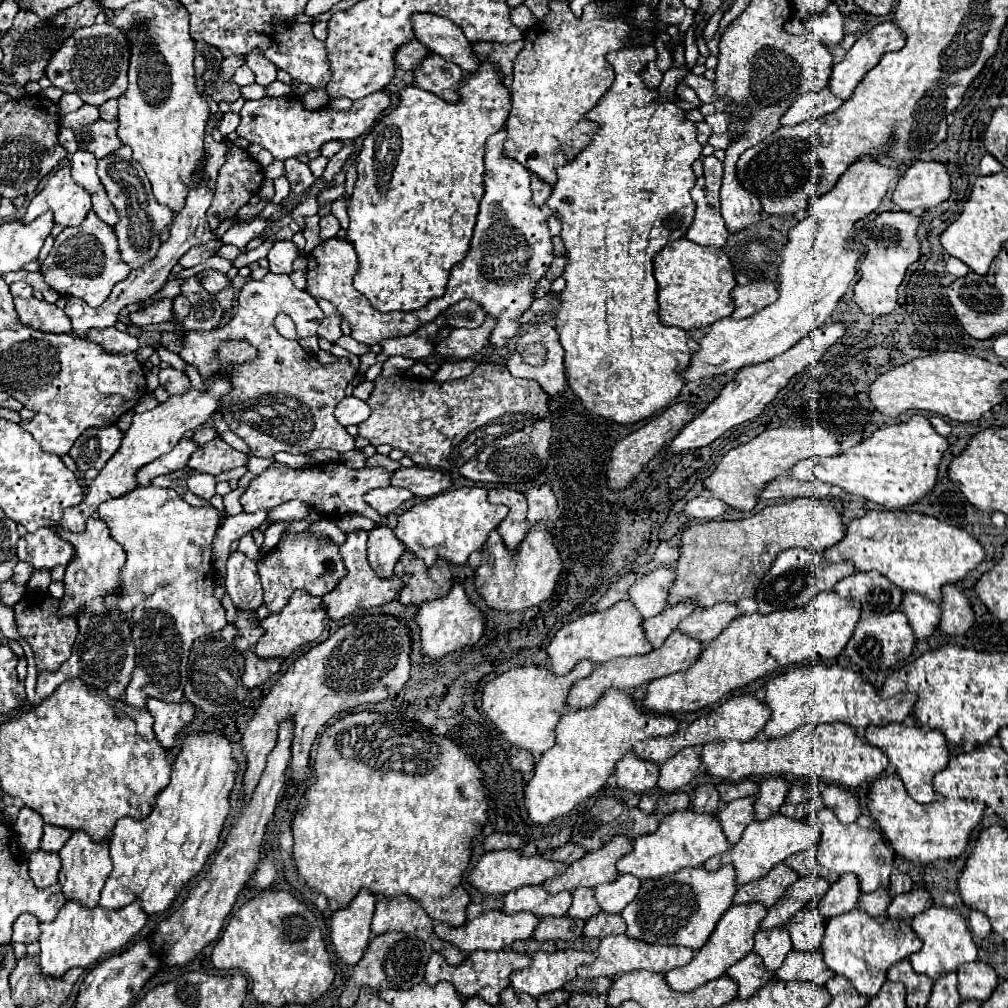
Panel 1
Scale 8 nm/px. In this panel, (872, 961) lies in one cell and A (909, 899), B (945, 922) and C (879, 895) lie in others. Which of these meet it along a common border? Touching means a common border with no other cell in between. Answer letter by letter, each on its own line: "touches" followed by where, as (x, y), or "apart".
A: touches (897, 919)
B: touches (919, 938)
C: touches (870, 914)

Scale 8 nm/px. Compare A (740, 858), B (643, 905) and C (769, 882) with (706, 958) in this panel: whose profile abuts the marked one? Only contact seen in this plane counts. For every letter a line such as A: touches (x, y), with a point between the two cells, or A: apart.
A: apart
B: touches (716, 926)
C: touches (752, 902)

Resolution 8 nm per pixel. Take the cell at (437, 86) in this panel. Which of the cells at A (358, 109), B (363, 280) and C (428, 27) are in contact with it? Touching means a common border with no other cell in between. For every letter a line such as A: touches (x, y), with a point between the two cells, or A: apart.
A: apart
B: touches (442, 98)
C: touches (448, 61)

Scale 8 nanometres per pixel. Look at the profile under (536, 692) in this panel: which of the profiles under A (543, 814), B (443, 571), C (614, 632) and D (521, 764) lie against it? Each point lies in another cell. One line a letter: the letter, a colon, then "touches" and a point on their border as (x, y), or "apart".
A: touches (554, 734)
B: apart
C: touches (573, 667)
D: touches (529, 752)

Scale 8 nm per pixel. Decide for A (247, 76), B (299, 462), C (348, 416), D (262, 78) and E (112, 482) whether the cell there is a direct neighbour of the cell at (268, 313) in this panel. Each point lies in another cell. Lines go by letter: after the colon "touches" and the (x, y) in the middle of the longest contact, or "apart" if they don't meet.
A: apart
B: touches (290, 453)
C: touches (335, 417)
D: apart
E: touches (226, 379)

